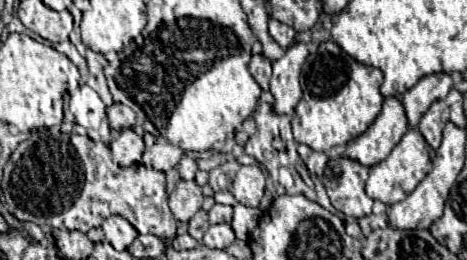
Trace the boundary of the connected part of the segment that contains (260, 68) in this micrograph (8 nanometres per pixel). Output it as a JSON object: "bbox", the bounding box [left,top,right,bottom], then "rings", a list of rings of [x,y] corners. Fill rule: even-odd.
{"bbox":[249,55,271,91],"rings":[[[253,55],[249,63],[249,71],[259,83],[263,91],[269,91],[269,79],[271,79],[271,61],[265,55]]]}

